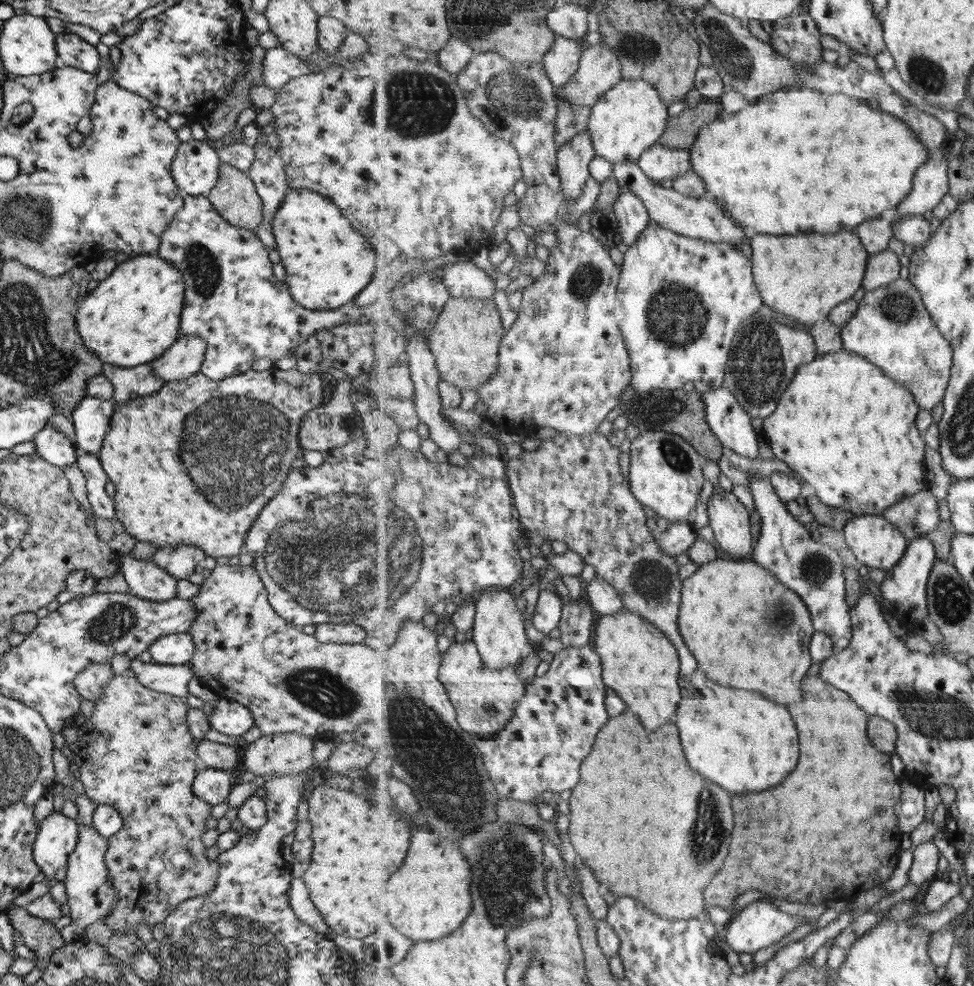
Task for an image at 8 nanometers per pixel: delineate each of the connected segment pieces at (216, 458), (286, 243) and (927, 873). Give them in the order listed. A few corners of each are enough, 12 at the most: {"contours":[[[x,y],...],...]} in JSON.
{"contours":[[[197,371],[97,454],[155,550],[238,556],[322,378]],[[288,189],[270,229],[289,296],[353,300],[383,248],[328,198]],[[933,841],[912,849],[909,883],[939,876],[941,850]]]}

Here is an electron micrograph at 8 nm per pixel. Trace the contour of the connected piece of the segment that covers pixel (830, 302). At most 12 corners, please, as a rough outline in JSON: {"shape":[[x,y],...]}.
{"shape":[[857,230],[755,233],[765,308],[808,327],[863,288]]}

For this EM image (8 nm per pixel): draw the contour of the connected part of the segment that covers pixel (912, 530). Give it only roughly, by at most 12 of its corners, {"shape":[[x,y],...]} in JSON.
{"shape":[[931,490],[904,499],[883,517],[909,540],[942,522]]}

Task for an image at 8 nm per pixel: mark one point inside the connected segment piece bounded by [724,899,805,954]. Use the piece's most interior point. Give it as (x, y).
(760, 924)

